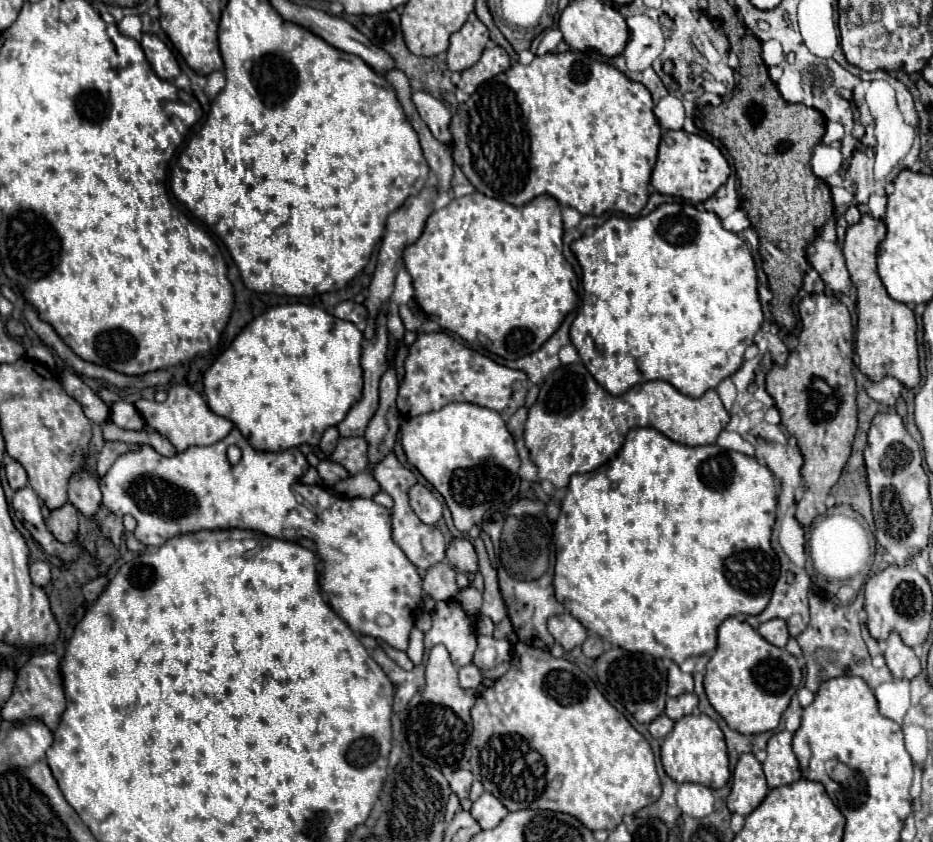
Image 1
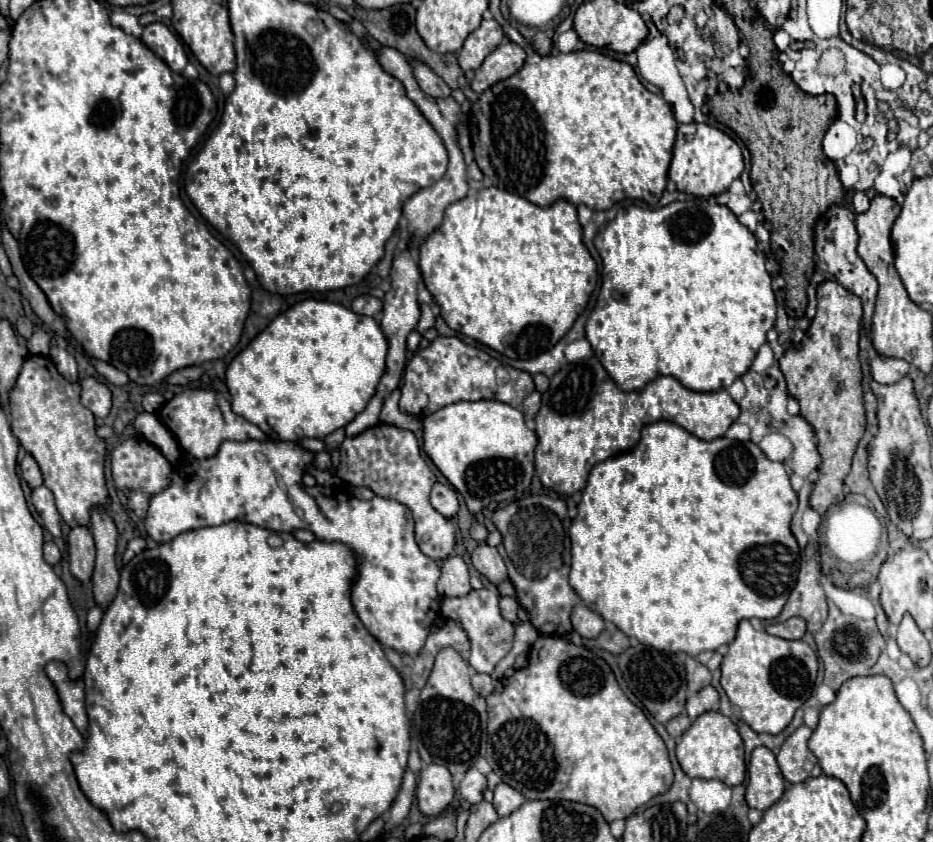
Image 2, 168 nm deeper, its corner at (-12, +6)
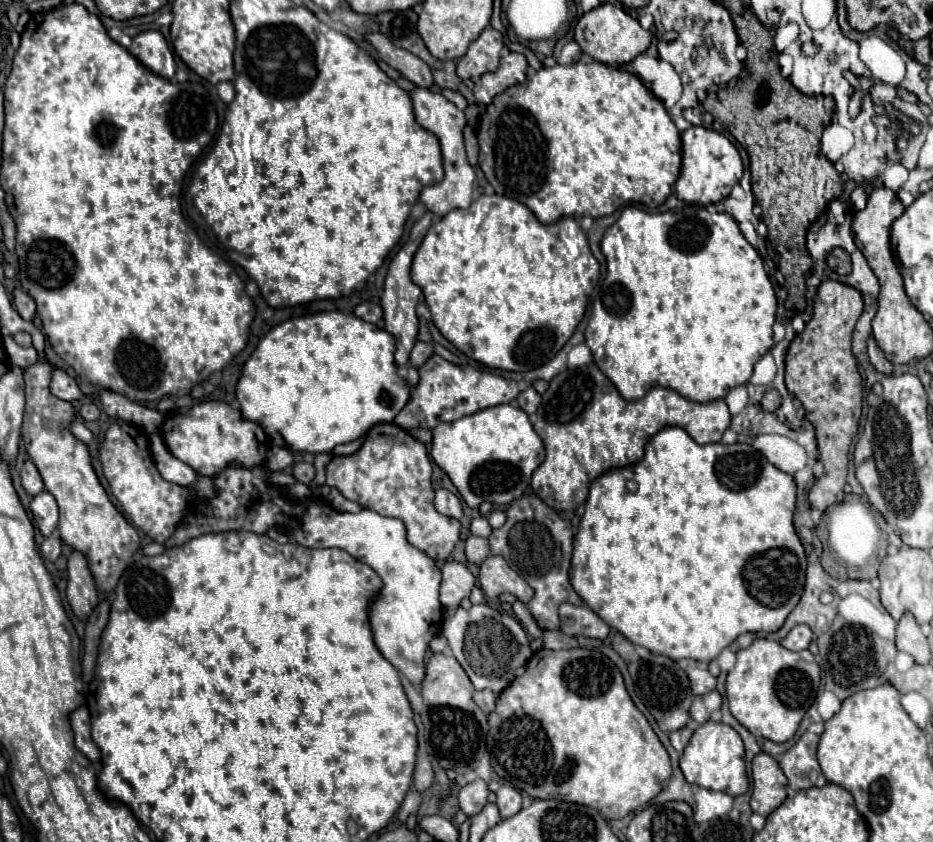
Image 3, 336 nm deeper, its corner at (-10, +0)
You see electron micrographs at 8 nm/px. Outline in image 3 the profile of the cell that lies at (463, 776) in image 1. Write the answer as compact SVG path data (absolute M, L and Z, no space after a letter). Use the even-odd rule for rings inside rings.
M476 779L474 783L468 783L464 785L460 791L458 791L458 803L460 803L460 809L468 815L468 817L474 817L478 815L484 805L488 803L488 785L484 779Z

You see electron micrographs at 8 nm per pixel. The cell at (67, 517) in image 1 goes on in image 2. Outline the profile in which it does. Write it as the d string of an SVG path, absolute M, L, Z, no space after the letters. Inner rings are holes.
M72 527L68 535L68 553L70 553L70 571L76 579L88 581L94 569L94 539L88 527Z

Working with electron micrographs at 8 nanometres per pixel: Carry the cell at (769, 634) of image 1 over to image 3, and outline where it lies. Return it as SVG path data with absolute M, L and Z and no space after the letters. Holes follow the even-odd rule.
M796 625L786 635L786 639L782 641L782 645L786 649L790 649L790 651L804 651L804 649L808 649L808 645L810 645L812 639L814 639L814 635L812 635L812 631L810 631L808 625Z

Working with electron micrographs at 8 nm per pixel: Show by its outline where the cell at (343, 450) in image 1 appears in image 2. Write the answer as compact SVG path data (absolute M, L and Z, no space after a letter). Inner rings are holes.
M374 425L356 437L346 437L340 447L338 475L352 485L366 485L376 495L404 503L414 517L416 543L420 551L436 561L454 555L456 529L452 519L442 517L430 505L430 489L436 483L434 473L426 465L418 441L412 431L404 431L392 425Z

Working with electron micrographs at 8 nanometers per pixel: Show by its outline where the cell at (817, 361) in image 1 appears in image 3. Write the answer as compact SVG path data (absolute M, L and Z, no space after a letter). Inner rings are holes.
M824 281L818 287L818 295L814 299L814 315L806 323L804 331L798 333L788 349L786 355L786 387L788 391L800 399L800 403L806 409L806 419L816 429L818 439L818 459L824 463L824 475L814 483L810 489L810 505L826 511L830 505L840 503L844 497L844 485L846 485L846 471L848 471L848 449L850 443L858 431L858 419L862 411L862 377L858 373L858 361L852 355L852 331L862 313L862 295L858 289L838 283L838 281Z

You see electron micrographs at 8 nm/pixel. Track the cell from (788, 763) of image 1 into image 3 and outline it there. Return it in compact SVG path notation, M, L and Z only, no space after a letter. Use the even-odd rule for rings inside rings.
M806 731L796 741L796 745L782 755L780 769L788 777L790 789L800 791L800 789L810 789L810 787L822 787L828 783L816 761L818 741L820 741L818 735Z

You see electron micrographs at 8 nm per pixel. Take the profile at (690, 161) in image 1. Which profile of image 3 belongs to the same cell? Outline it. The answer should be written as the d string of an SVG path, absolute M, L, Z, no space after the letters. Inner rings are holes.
M690 127L682 133L682 171L676 181L676 197L688 203L718 203L726 199L732 187L742 177L742 159L738 149L724 135L706 129L706 127Z

